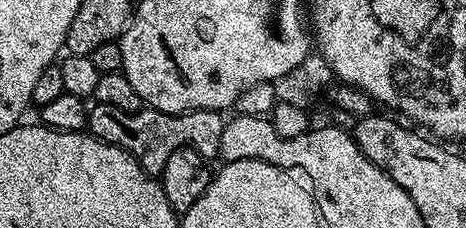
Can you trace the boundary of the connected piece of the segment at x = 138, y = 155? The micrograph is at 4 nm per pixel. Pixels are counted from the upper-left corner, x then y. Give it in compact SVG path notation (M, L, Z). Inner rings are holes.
M95 102L90 105L87 114L86 131L98 140L125 150L149 176L159 178L165 173L165 162L169 162L173 150L178 148L195 148L204 158L218 157L225 123L224 117L221 117L219 112L210 112L207 108L200 112L169 114L144 106L137 112L126 112L117 110L117 106Z

